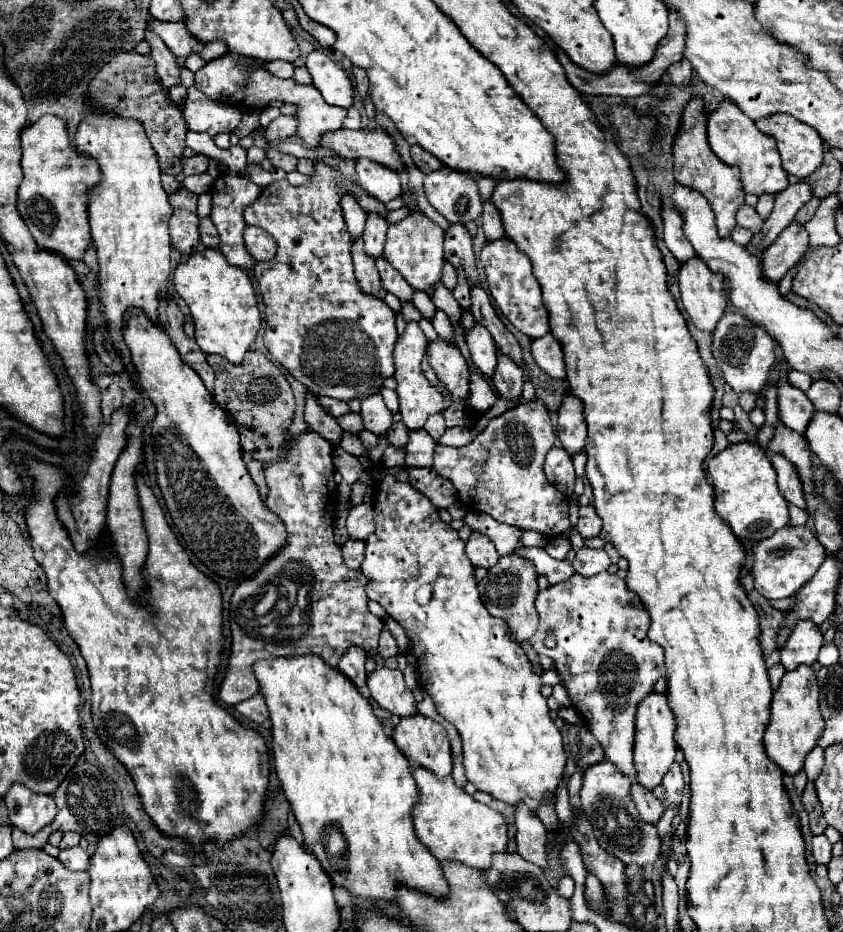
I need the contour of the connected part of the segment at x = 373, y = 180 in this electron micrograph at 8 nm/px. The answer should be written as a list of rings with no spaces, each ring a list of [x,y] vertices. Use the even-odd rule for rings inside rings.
[[[359,158],[355,164],[359,186],[379,202],[389,202],[401,194],[401,176],[373,160]]]

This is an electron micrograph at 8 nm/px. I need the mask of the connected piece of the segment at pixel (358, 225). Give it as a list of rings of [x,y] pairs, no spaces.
[[[351,196],[343,198],[343,212],[345,212],[345,223],[352,239],[361,237],[367,214],[361,210],[361,206]]]

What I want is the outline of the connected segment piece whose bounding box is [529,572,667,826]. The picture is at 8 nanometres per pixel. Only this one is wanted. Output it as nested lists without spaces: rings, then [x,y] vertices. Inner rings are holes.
[[[601,572],[591,578],[575,574],[567,582],[549,586],[539,592],[535,608],[539,612],[539,628],[529,640],[531,646],[537,654],[545,654],[555,660],[555,668],[569,692],[573,708],[585,720],[587,730],[603,746],[605,758],[631,778],[631,796],[637,810],[647,824],[655,826],[665,808],[651,792],[635,784],[633,768],[635,710],[639,702],[653,692],[655,682],[667,672],[663,648],[647,638],[649,612],[641,604],[639,596],[627,588],[627,582],[609,572]],[[547,628],[555,630],[555,648],[547,648],[543,644]]]

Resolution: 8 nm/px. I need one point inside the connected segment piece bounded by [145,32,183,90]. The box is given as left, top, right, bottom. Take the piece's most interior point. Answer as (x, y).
(169, 69)

